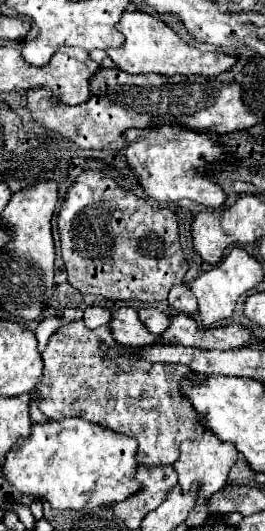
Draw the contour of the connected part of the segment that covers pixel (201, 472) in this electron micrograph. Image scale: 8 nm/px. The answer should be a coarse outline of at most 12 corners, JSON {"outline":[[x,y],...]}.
{"outline":[[212,431],[184,441],[174,463],[182,489],[198,497],[226,485],[238,451]]}

